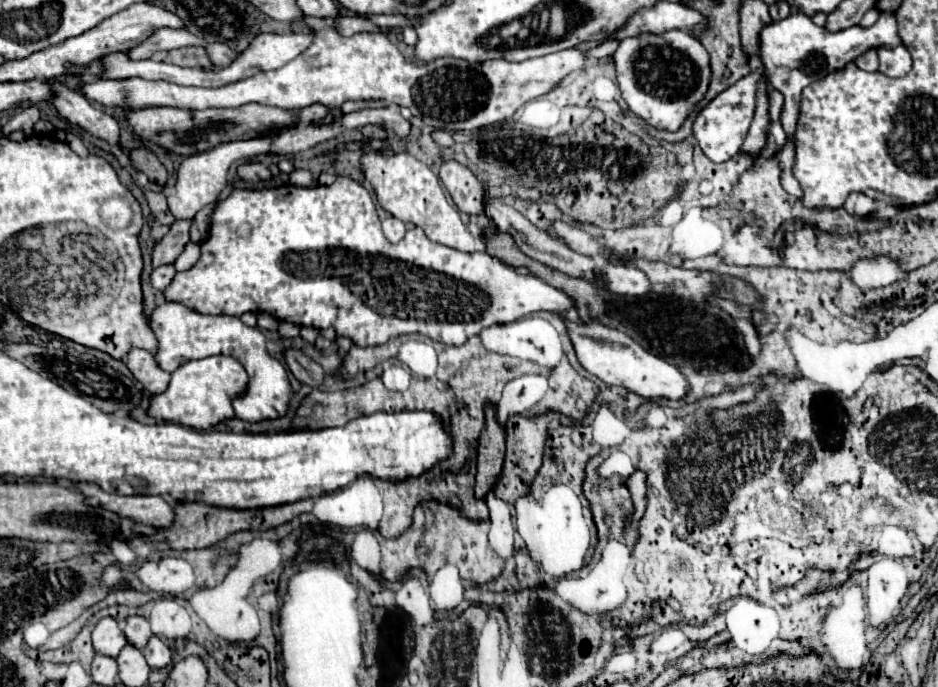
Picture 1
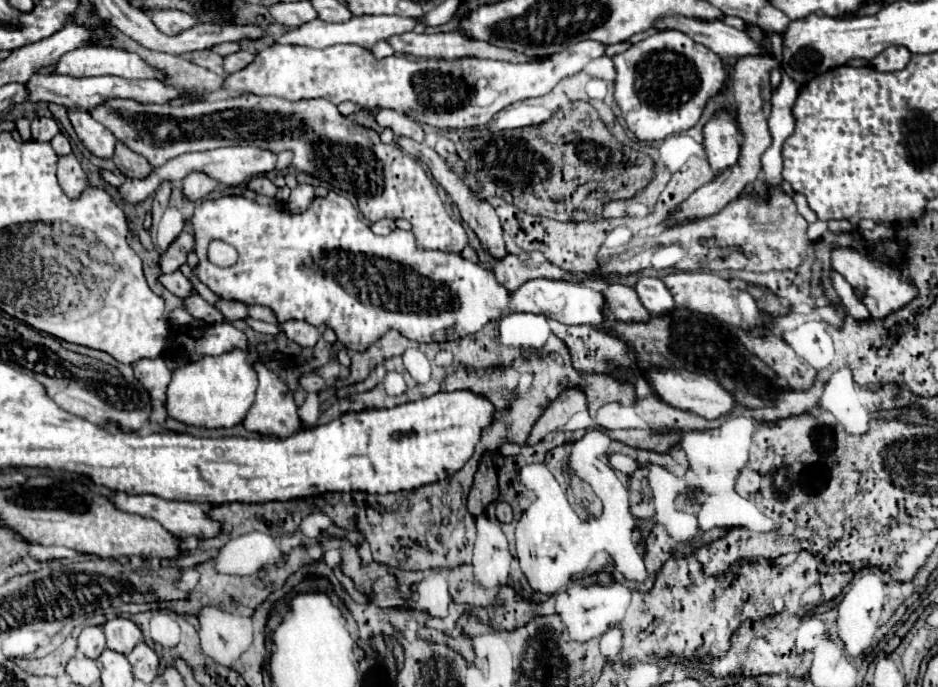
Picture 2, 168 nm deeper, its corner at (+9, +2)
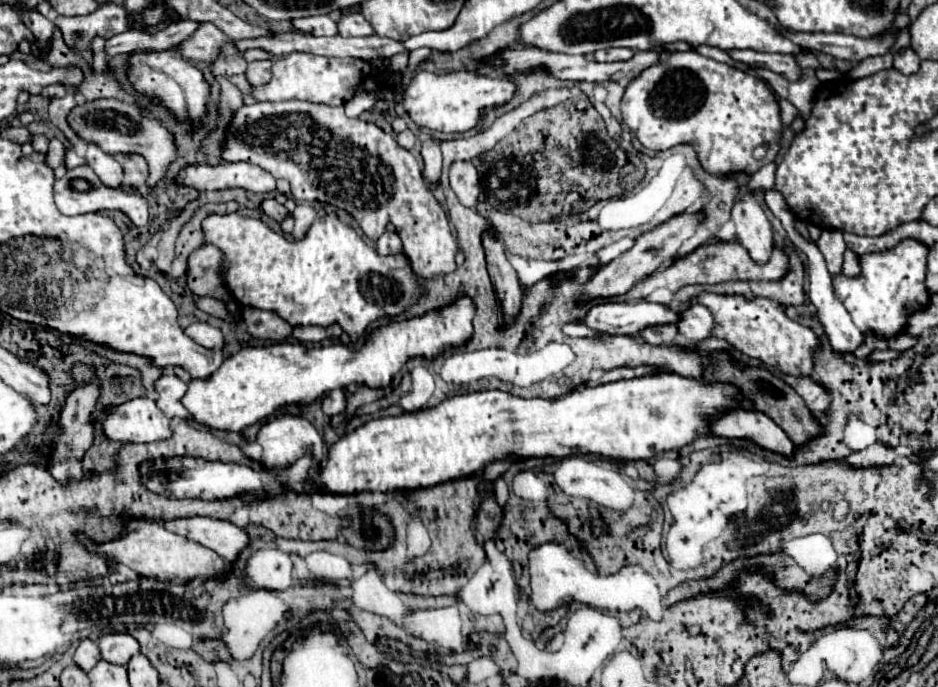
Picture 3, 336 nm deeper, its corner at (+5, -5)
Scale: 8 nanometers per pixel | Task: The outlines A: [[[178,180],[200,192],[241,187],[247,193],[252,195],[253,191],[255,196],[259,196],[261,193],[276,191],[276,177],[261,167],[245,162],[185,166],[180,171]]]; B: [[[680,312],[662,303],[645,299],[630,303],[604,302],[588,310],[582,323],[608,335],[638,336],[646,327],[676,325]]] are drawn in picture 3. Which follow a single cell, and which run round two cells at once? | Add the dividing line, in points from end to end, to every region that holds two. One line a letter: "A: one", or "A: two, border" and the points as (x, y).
A: one
B: one

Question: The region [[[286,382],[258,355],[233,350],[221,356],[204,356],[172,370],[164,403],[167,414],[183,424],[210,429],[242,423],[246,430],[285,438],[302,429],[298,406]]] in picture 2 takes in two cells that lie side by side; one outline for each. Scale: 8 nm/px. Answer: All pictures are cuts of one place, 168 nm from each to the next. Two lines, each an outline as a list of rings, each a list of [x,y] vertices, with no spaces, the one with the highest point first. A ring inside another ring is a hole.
[[[233,350],[221,356],[204,356],[172,370],[164,403],[167,414],[183,424],[210,429],[231,428],[242,423],[255,400],[258,385],[253,361],[262,361],[256,351]]]
[[[264,360],[253,361],[252,367],[257,373],[258,385],[255,400],[243,418],[243,427],[253,433],[280,438],[285,438],[301,430],[302,421],[297,412],[298,406],[295,404],[293,393],[290,391],[288,385],[286,385],[286,382],[281,381],[277,373],[268,368],[268,364],[265,364]]]

